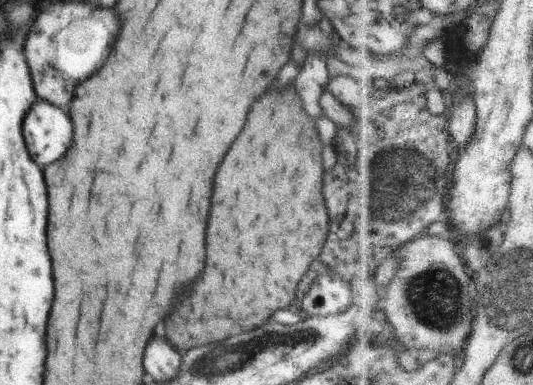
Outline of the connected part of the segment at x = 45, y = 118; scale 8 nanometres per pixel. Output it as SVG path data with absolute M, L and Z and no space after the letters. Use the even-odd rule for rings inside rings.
M40 98L24 117L22 132L28 154L38 166L58 160L74 138L68 114Z

